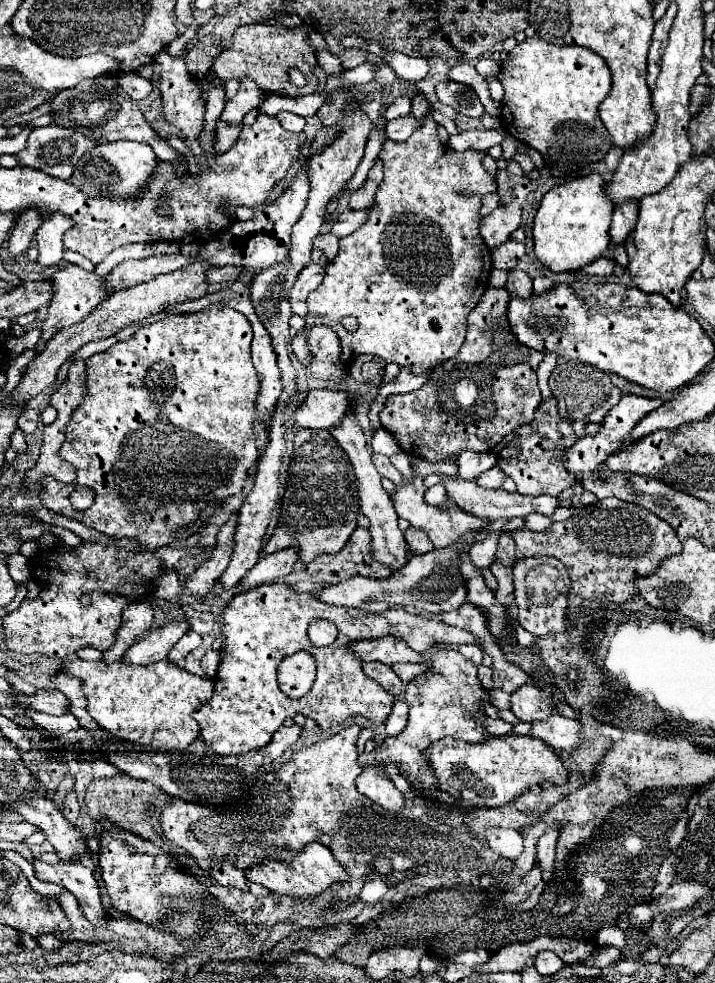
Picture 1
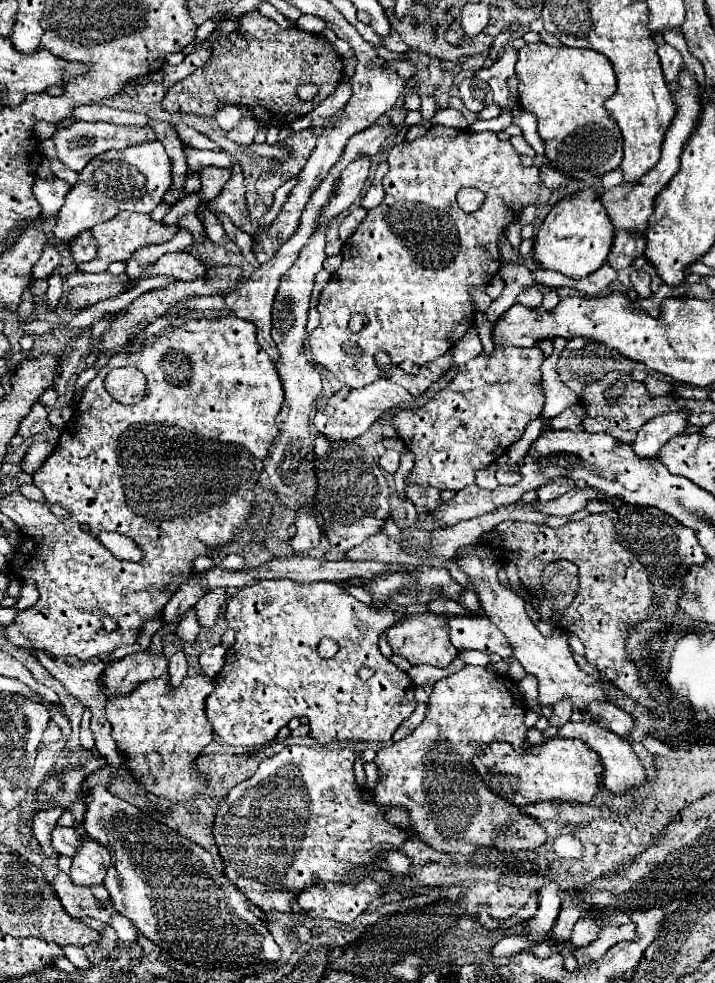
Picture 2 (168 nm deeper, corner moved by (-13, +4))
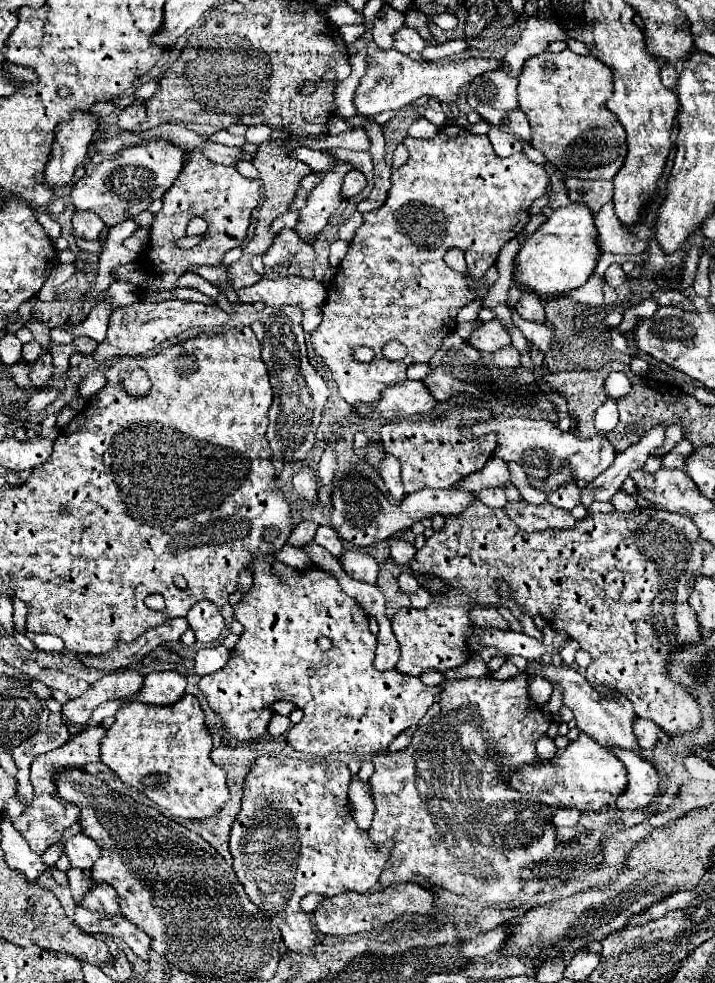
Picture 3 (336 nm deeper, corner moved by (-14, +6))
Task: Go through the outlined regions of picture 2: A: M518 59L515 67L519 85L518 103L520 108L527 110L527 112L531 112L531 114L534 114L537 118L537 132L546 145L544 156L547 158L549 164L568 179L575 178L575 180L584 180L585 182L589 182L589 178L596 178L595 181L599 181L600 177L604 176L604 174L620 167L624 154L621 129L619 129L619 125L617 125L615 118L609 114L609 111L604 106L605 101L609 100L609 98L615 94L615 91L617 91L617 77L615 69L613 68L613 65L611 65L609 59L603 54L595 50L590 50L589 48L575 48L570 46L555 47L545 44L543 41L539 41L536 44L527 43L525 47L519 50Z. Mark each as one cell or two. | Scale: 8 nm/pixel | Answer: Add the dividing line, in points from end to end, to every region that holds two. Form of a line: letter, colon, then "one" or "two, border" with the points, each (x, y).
A: one

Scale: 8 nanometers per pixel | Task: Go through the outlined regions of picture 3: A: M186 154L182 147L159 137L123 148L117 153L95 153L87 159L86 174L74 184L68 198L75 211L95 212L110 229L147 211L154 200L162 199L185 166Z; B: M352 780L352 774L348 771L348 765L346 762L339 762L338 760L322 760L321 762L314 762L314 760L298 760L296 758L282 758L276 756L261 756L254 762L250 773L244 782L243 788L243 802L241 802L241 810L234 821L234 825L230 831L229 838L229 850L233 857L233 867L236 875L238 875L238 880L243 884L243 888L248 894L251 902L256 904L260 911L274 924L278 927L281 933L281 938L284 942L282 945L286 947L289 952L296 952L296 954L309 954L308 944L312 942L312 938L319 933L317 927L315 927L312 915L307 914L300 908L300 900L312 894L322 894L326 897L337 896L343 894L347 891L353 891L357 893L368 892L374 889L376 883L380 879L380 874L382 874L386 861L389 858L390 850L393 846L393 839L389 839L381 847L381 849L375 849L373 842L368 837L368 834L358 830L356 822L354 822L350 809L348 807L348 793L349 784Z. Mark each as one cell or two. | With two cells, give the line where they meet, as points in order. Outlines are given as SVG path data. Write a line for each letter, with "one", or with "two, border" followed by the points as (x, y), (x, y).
A: one
B: one

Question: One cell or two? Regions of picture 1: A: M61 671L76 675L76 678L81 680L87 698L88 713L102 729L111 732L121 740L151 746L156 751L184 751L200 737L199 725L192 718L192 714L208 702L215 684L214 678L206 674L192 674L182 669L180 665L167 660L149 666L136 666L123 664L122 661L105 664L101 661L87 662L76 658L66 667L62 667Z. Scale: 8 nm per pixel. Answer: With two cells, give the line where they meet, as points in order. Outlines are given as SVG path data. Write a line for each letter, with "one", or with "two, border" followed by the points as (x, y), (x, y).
A: one

